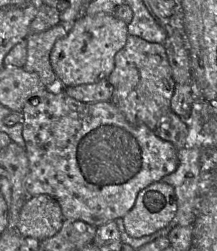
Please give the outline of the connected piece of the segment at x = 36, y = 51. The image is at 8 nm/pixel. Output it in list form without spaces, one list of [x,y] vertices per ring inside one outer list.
[[[59,23],[46,31],[30,33],[26,38],[27,60],[22,68],[37,73],[47,88],[59,85],[51,66],[50,54],[56,41],[65,37],[68,32],[68,25]]]

